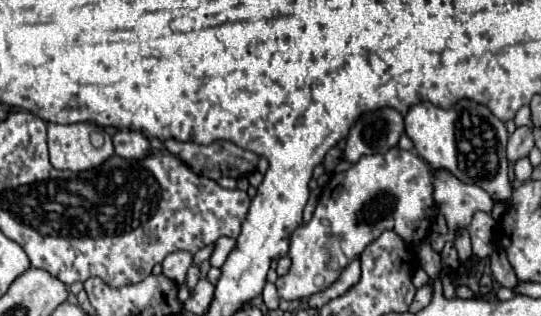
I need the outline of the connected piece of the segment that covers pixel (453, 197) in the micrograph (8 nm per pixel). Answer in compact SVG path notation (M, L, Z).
M433 170L433 198L449 226L447 233L433 231L429 236L431 247L439 253L446 242L457 238L459 230L469 226L477 210L489 214L493 208L493 200L485 190L473 184L463 184L449 170Z

